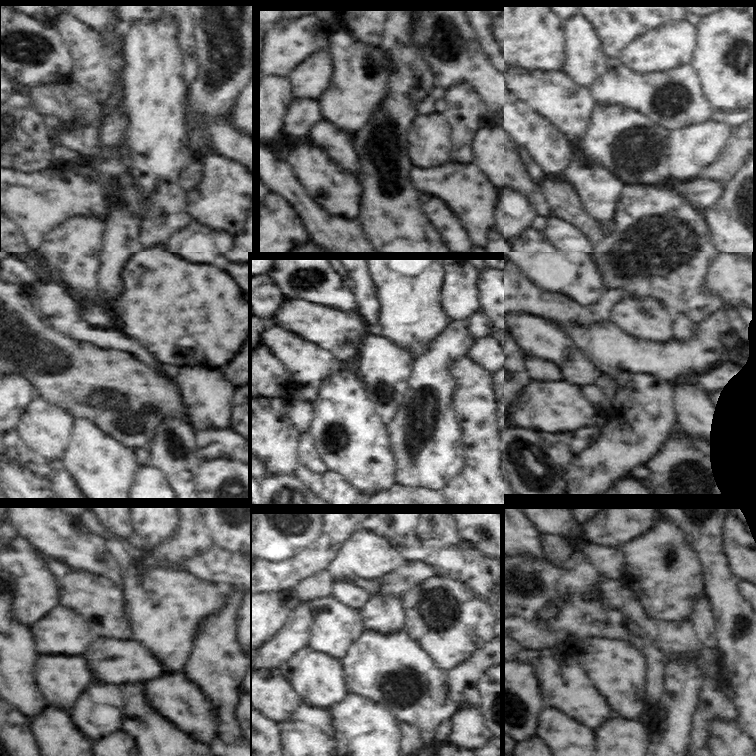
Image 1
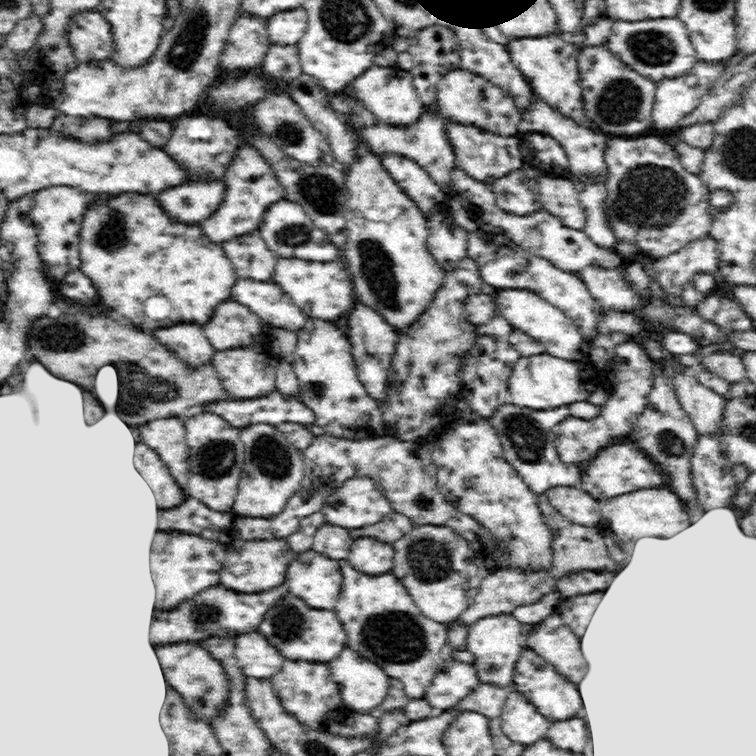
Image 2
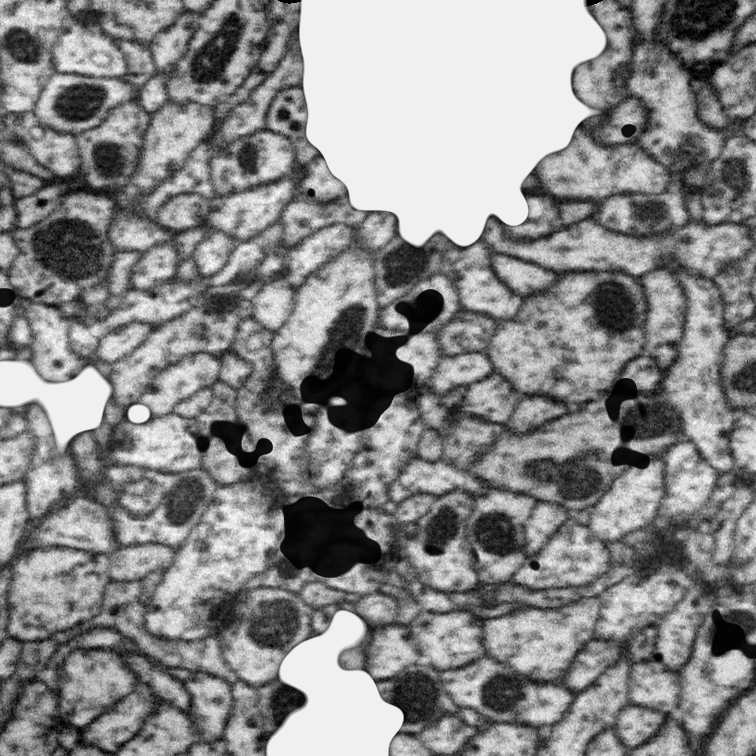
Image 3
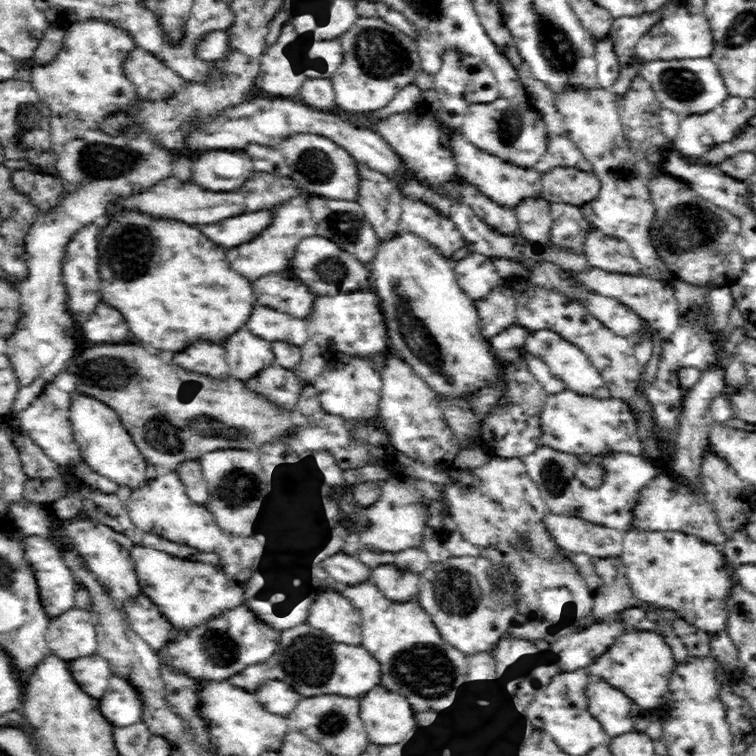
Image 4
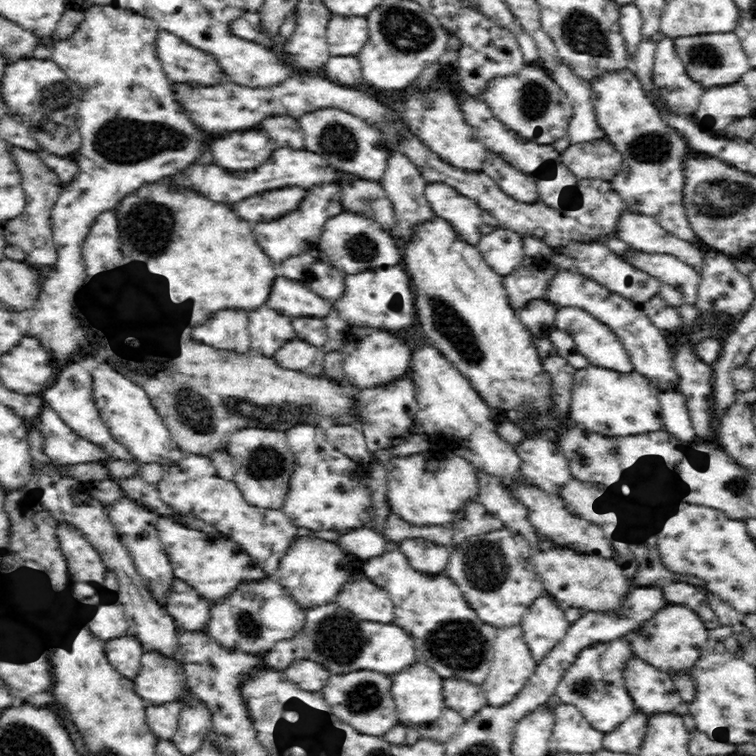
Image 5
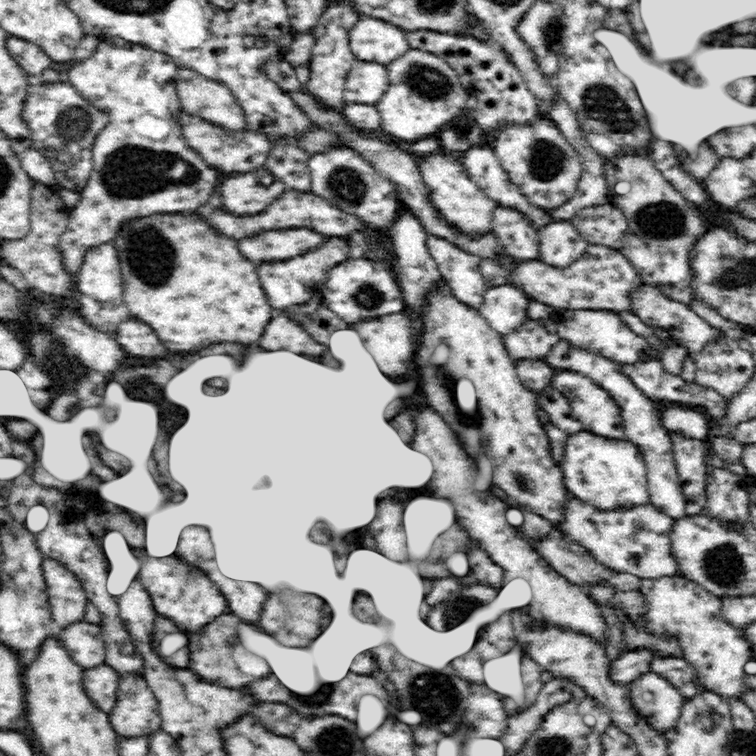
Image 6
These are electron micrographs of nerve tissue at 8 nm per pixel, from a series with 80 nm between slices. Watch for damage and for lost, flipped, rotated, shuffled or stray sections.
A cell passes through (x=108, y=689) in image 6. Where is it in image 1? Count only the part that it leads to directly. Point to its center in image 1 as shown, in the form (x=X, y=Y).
(x=63, y=680)

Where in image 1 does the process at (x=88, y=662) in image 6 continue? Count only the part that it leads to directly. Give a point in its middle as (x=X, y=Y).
(x=63, y=631)

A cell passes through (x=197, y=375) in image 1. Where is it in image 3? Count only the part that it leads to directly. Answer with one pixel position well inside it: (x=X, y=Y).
(x=532, y=409)

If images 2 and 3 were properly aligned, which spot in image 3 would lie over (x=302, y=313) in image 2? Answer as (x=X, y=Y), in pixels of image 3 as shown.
(x=417, y=386)

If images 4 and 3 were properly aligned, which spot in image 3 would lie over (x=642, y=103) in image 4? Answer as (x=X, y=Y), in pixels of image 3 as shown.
(x=115, y=122)

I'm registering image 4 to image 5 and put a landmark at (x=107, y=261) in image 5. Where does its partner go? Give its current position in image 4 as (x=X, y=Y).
(x=83, y=280)

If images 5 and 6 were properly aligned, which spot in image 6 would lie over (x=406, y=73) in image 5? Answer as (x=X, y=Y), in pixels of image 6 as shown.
(x=419, y=125)

